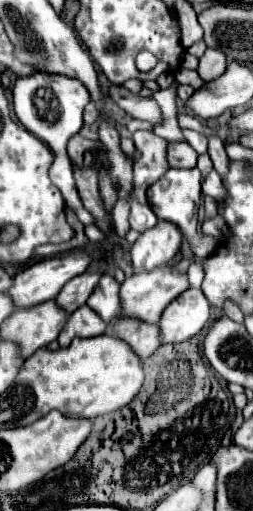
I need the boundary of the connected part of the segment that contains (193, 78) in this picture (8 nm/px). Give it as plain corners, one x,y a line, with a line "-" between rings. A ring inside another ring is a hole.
179,68
175,71
175,79
180,84
192,86
195,90
204,86
204,80
198,75
196,70

